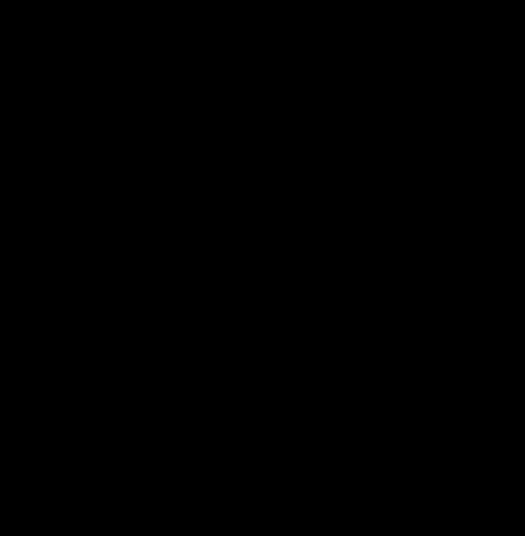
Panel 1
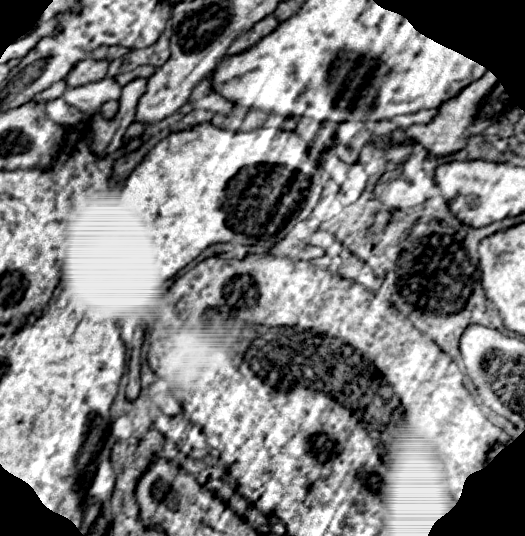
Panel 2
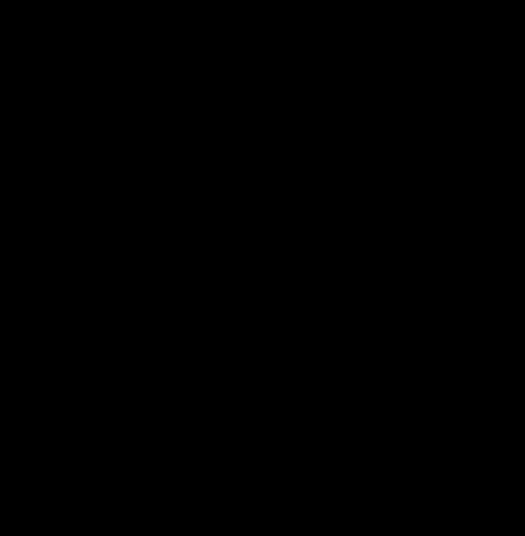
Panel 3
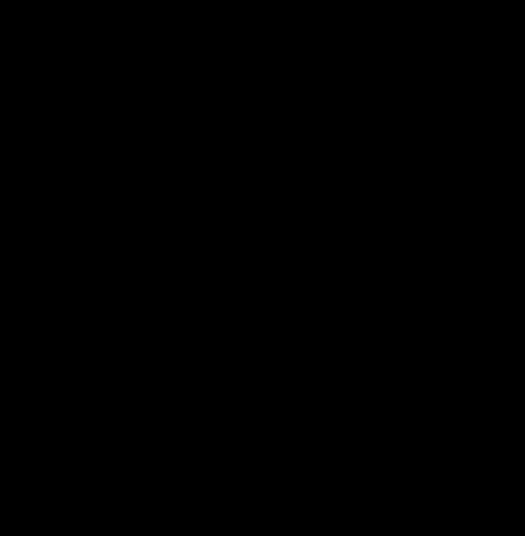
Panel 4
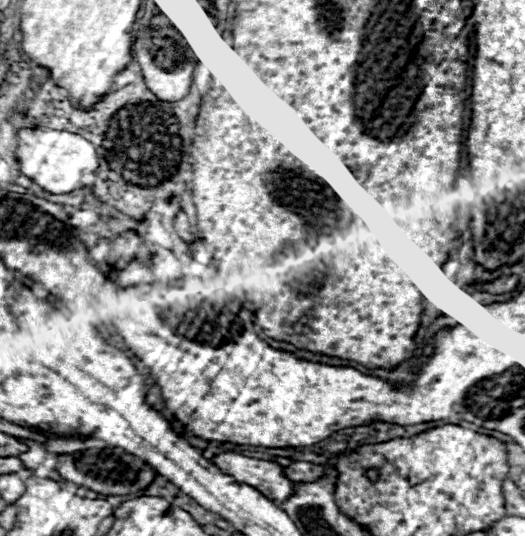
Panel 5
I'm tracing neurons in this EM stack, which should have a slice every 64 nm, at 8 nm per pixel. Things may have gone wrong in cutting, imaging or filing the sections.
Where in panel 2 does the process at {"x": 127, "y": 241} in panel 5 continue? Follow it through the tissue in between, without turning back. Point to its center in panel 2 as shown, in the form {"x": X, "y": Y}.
{"x": 346, "y": 177}

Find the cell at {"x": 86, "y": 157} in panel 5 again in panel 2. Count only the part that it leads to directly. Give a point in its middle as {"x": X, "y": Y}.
{"x": 477, "y": 193}

